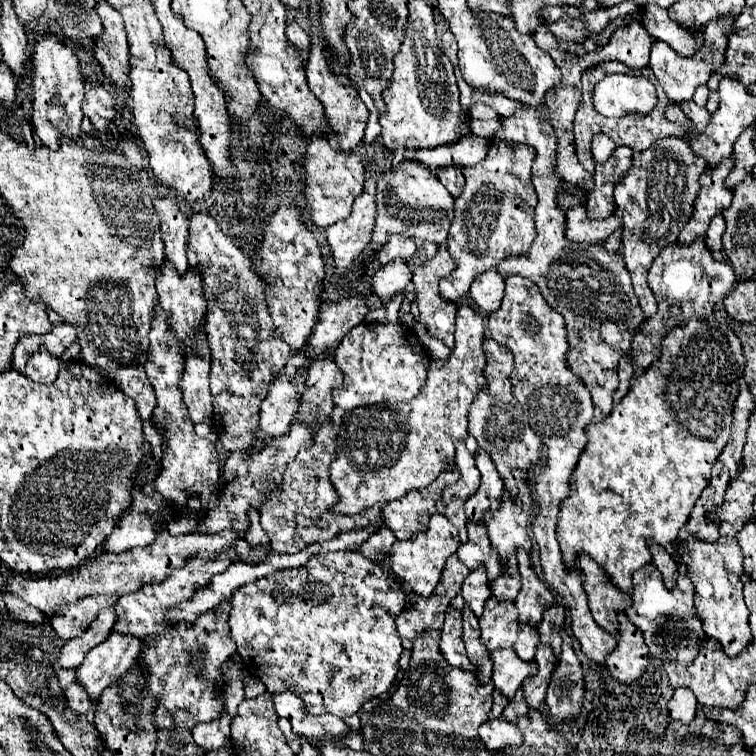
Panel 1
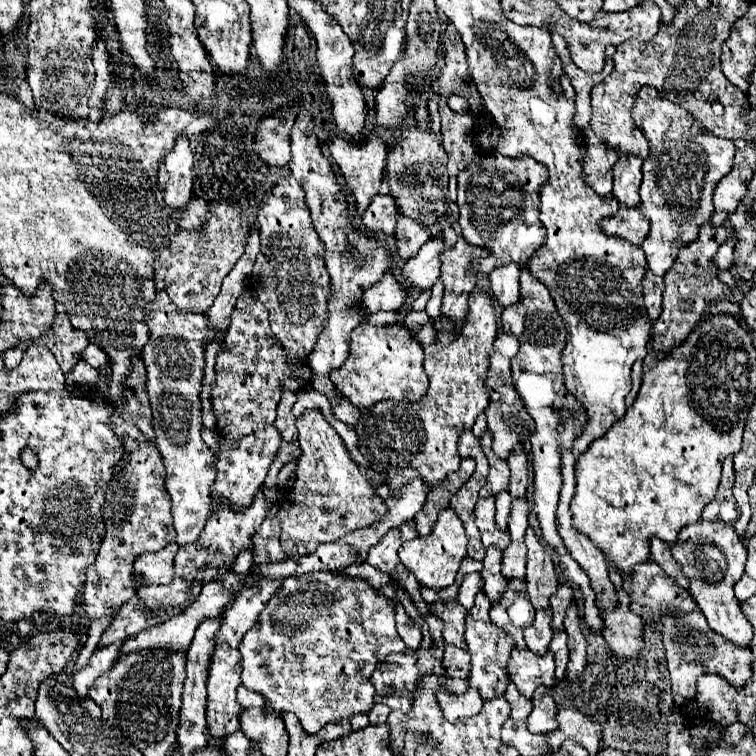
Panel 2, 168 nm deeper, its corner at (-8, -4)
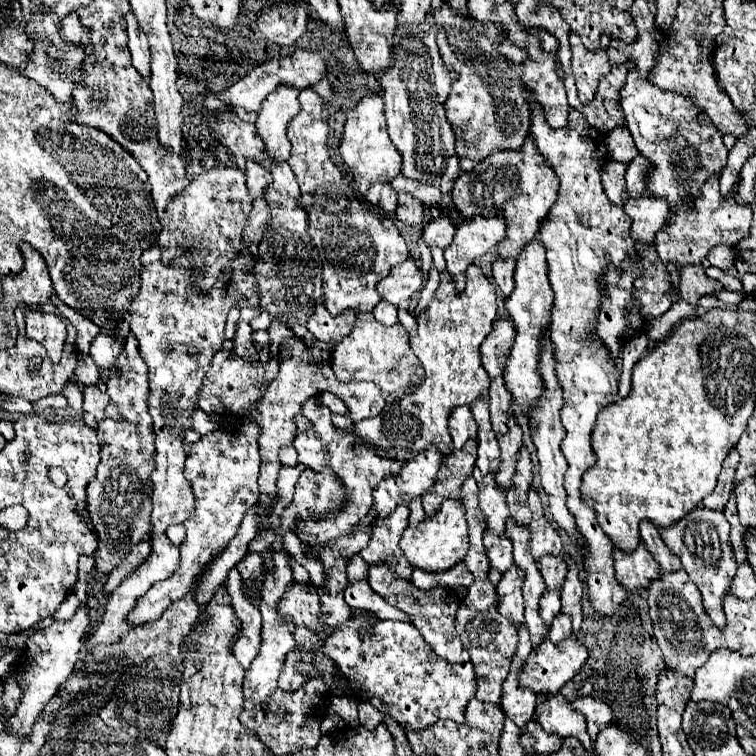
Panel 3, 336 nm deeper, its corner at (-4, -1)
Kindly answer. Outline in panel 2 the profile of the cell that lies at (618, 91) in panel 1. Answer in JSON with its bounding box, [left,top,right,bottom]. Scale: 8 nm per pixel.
[633,86,735,320]

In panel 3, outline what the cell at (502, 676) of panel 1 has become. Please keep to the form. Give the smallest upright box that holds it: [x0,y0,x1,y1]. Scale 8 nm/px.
[519,637,589,695]

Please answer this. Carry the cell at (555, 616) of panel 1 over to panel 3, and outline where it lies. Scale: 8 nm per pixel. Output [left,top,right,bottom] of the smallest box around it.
[539,557,567,591]

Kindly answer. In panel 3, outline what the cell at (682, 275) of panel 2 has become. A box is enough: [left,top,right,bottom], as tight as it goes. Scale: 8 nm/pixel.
[655,177,753,283]

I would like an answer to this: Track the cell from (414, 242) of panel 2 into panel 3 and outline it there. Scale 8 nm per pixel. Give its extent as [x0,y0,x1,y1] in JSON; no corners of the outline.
[397,191,423,225]

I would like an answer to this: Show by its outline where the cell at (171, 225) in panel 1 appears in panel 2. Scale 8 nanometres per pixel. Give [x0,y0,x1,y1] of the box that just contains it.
[159,138,193,212]

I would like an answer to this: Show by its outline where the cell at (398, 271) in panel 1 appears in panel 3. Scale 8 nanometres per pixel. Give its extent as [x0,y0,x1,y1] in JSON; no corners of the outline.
[423,209,455,249]

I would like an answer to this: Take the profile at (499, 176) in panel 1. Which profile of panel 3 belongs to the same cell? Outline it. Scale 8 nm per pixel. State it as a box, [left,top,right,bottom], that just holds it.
[451,137,557,257]

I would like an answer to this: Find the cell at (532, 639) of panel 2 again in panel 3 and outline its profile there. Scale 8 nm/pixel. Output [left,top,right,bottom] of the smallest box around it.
[539,591,561,625]

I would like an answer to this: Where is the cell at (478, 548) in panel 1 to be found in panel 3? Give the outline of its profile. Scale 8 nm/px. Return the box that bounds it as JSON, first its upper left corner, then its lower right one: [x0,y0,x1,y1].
[473,467,509,533]

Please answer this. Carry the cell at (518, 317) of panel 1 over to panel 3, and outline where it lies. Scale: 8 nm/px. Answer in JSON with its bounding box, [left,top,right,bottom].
[505,239,553,413]

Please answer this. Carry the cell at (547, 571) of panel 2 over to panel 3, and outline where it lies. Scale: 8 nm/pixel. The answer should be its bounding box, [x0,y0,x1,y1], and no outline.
[529,487,563,561]

